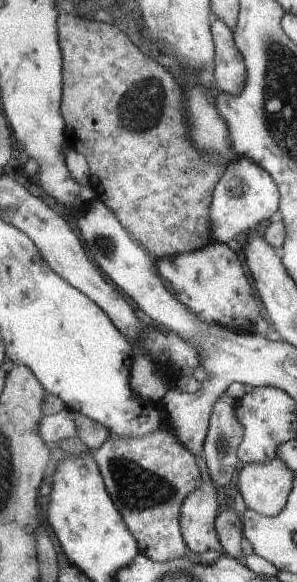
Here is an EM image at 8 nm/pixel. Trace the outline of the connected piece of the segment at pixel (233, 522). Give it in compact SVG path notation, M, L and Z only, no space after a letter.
M224 511L215 521L215 530L224 555L242 562L244 554L241 548L243 525L235 512Z

